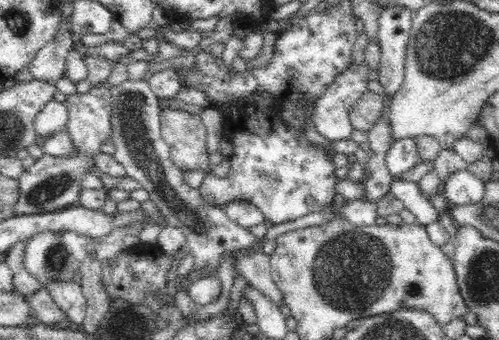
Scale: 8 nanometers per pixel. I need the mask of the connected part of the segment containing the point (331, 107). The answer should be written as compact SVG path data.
M364 65L345 69L325 89L314 104L311 122L318 135L328 141L344 141L352 135L350 108L367 90L368 68Z

